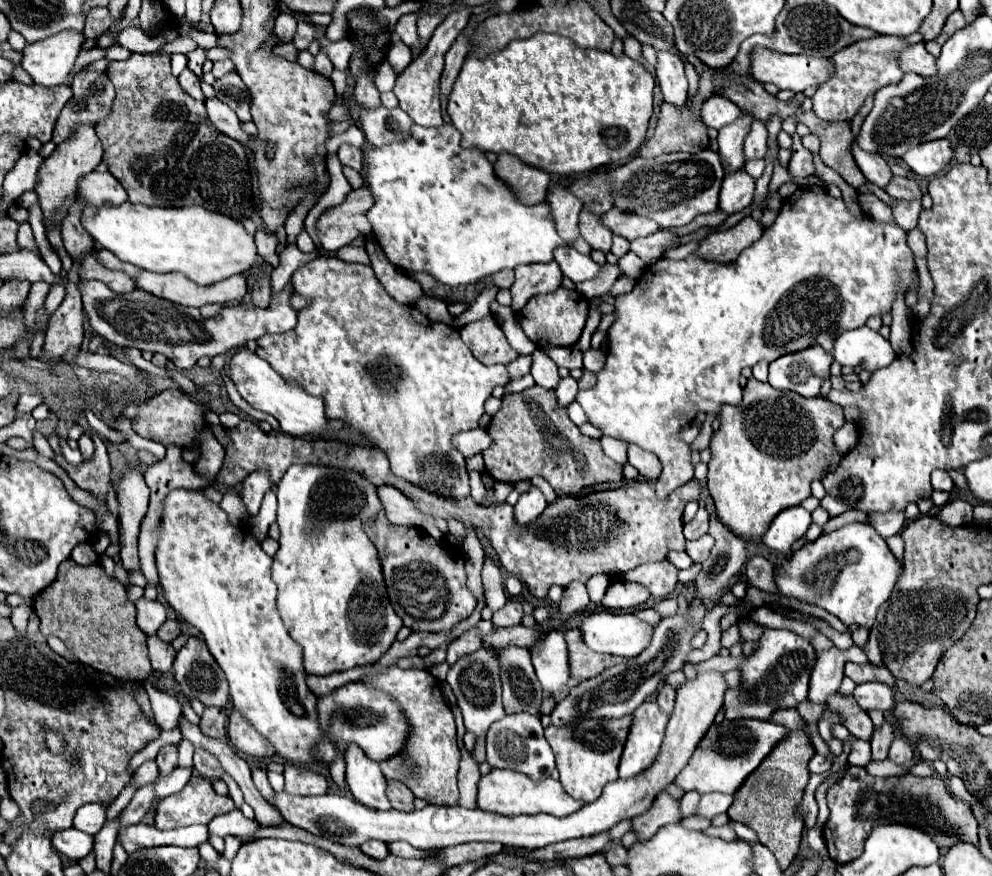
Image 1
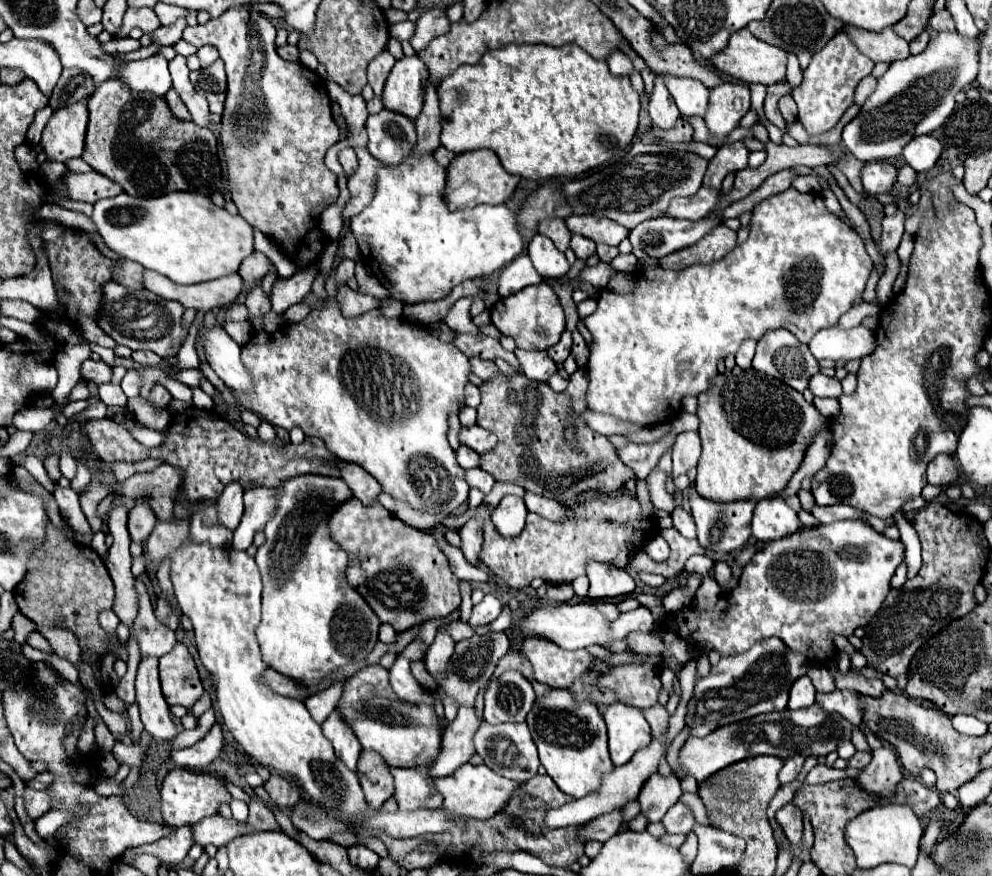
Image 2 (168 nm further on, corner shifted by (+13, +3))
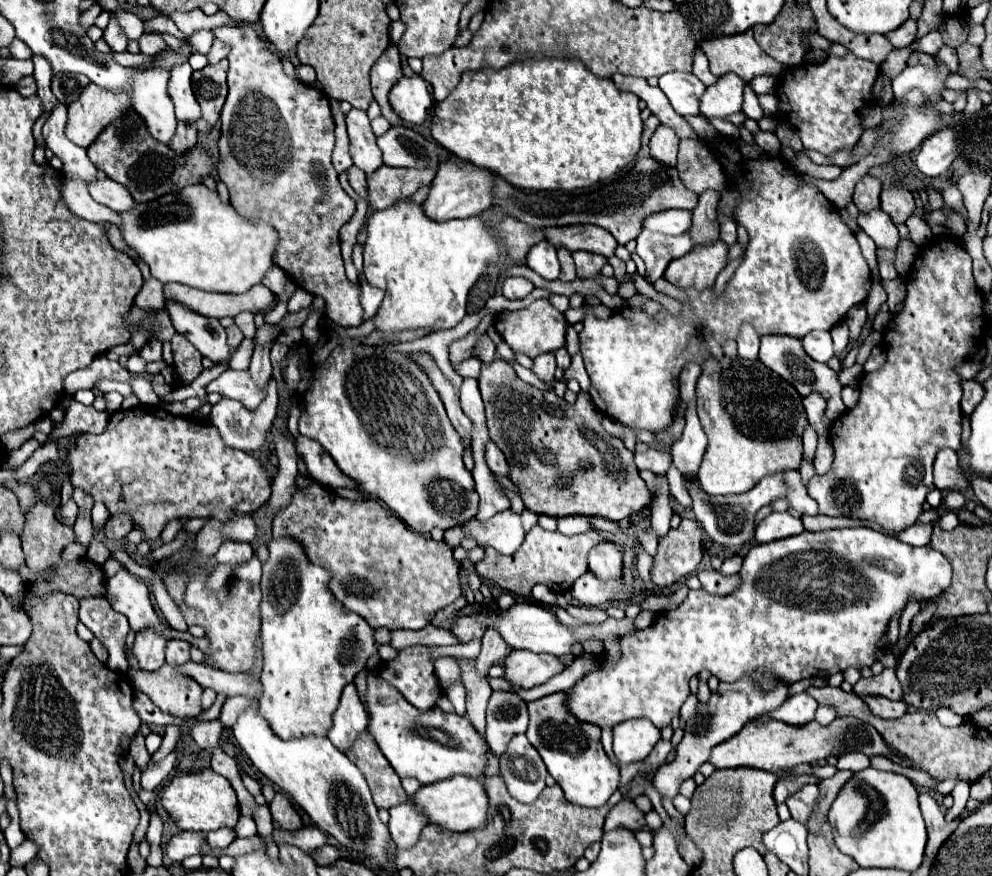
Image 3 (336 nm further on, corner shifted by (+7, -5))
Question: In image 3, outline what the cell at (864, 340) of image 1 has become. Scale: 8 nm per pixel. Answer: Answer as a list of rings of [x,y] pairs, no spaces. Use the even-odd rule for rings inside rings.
[[[812,331],[806,337],[802,337],[804,351],[820,363],[828,363],[830,357],[834,357],[834,345],[828,331]]]

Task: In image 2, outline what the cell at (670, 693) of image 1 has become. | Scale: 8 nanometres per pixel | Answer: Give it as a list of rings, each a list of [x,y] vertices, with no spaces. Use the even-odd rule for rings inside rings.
[[[654,705],[654,707],[650,707],[650,709],[646,709],[644,711],[644,717],[646,717],[646,721],[650,723],[650,727],[652,727],[652,737],[660,737],[662,735],[662,731],[666,731],[666,727],[668,727],[668,711],[662,707],[662,705]]]

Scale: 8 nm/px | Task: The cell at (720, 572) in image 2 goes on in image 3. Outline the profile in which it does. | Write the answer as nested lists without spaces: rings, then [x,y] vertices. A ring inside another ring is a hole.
[[[734,555],[732,559],[726,559],[726,561],[722,563],[720,573],[722,573],[722,575],[732,575],[732,573],[738,573],[738,571],[740,571],[740,567],[742,567],[742,557]]]

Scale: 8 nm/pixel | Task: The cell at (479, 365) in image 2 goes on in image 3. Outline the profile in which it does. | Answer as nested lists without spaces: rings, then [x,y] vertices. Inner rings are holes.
[[[476,357],[466,359],[466,361],[462,361],[462,363],[456,367],[456,371],[458,371],[462,377],[472,377],[472,379],[478,379],[478,377],[480,377],[480,369],[482,369],[482,363],[480,363]]]

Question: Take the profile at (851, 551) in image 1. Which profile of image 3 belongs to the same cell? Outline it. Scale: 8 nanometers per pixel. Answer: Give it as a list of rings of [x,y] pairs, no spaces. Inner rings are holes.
[[[852,527],[852,529],[832,529],[832,531],[818,531],[818,533],[810,533],[804,531],[800,535],[794,537],[786,537],[786,539],[778,539],[772,543],[764,543],[764,545],[756,545],[750,549],[750,553],[744,557],[744,565],[740,569],[742,575],[742,585],[738,591],[734,591],[732,595],[726,597],[716,597],[716,595],[708,595],[706,591],[690,591],[688,597],[684,599],[684,603],[668,613],[662,613],[656,617],[656,621],[644,629],[644,631],[636,631],[628,637],[622,637],[622,655],[616,663],[610,663],[604,655],[598,657],[598,667],[588,673],[584,679],[580,679],[570,691],[568,691],[568,707],[572,713],[576,713],[578,719],[594,723],[598,727],[614,727],[616,723],[622,723],[626,719],[636,719],[636,717],[644,717],[650,719],[658,729],[670,725],[672,717],[680,711],[682,703],[688,697],[688,681],[690,677],[698,675],[702,669],[708,669],[712,675],[716,675],[720,681],[736,681],[742,675],[750,673],[754,677],[754,681],[760,681],[760,687],[770,689],[774,685],[776,679],[786,681],[786,683],[796,683],[800,679],[806,677],[830,677],[838,671],[844,671],[848,667],[870,667],[874,663],[874,653],[878,651],[878,643],[888,627],[888,621],[892,619],[892,615],[898,615],[904,611],[906,601],[910,597],[916,597],[918,601],[928,601],[930,597],[940,595],[940,591],[944,591],[950,585],[950,577],[952,577],[952,567],[946,561],[946,557],[930,547],[912,547],[906,545],[902,541],[898,541],[896,537],[886,537],[874,529],[868,527]]]

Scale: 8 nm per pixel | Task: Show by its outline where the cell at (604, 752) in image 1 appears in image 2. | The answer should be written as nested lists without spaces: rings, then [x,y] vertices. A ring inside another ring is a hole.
[[[550,689],[538,697],[526,717],[528,729],[540,753],[540,763],[560,791],[580,799],[600,787],[606,773],[614,769],[608,755],[606,723],[598,707],[590,701],[576,701],[570,689]]]

